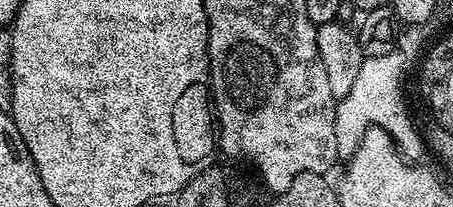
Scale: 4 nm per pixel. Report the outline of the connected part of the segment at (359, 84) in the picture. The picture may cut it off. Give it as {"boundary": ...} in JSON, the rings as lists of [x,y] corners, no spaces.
{"boundary":[[[388,52],[378,56],[366,56],[359,69],[359,76],[351,87],[350,93],[339,100],[337,113],[335,114],[335,142],[337,143],[337,155],[348,158],[359,146],[363,134],[372,123],[383,124],[389,128],[397,140],[401,141],[404,148],[413,156],[419,151],[418,138],[414,135],[413,127],[410,127],[406,119],[405,108],[402,108],[400,77],[403,71],[403,54],[400,52]]]}

